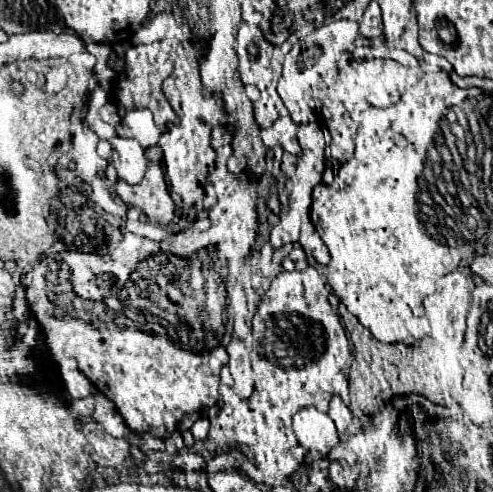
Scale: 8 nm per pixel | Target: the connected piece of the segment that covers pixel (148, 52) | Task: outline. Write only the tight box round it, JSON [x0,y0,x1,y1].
[124,44,178,126]

